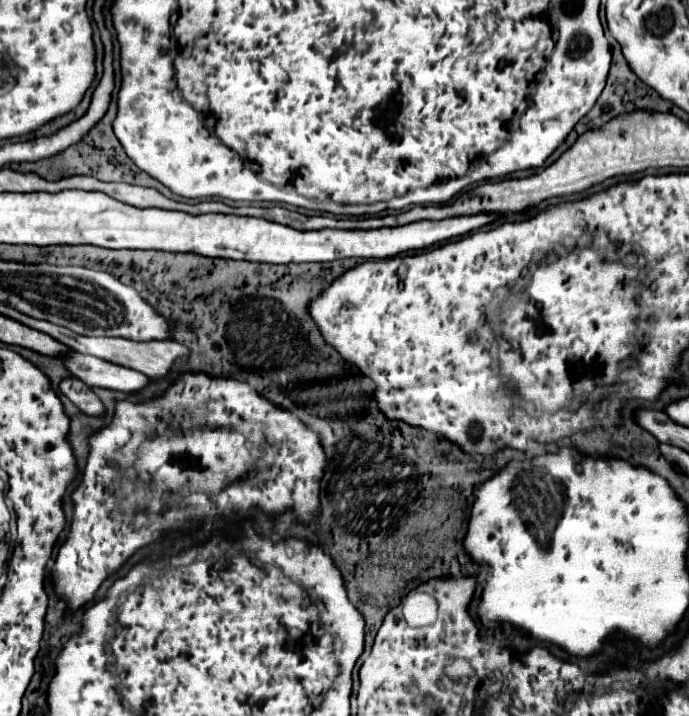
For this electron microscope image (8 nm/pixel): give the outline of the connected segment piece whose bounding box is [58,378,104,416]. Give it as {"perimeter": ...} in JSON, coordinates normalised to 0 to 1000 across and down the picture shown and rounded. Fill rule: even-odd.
{"perimeter":[[[90,528],[87,536],[84,536],[84,542],[119,575],[125,575],[131,581],[151,578],[151,567],[145,564],[145,559],[136,553],[136,547],[119,531],[113,531],[113,528]]]}

